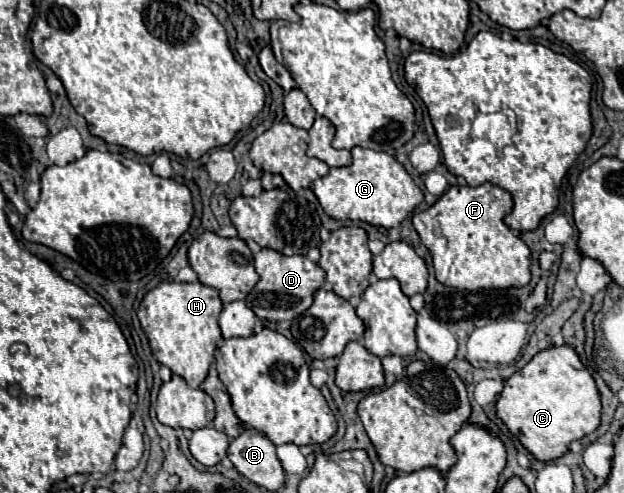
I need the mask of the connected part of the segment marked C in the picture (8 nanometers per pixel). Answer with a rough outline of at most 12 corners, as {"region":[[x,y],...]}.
{"region":[[571,346],[515,372],[497,418],[539,460],[599,426],[601,400]]}

